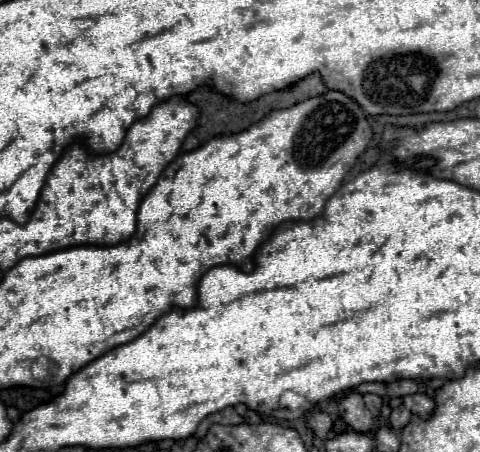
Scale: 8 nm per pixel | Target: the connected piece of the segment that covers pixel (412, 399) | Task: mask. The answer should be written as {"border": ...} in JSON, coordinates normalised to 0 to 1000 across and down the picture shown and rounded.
{"border":[[[863,869],[863,874],[846,874],[838,878],[838,892],[850,909],[858,914],[871,914],[875,923],[896,923],[900,918],[900,905],[904,905],[904,887],[883,874],[883,869]]]}

